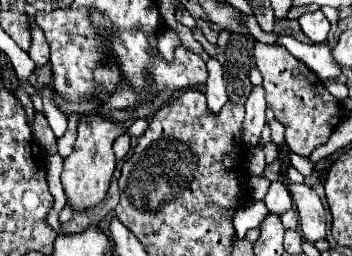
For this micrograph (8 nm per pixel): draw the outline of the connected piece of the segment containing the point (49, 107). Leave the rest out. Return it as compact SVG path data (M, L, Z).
M45 85L45 87L41 89L41 99L43 99L43 113L45 113L47 121L49 121L55 137L63 137L65 131L67 131L69 117L67 117L67 113L63 113L63 111L57 107L57 103L55 103L55 99L53 99L53 89Z

